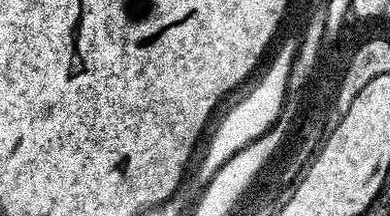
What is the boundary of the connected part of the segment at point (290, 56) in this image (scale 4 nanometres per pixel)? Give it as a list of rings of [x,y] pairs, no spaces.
[[[293,35],[284,37],[273,61],[270,63],[267,71],[252,84],[252,87],[245,98],[241,99],[228,111],[218,122],[211,132],[211,136],[206,142],[204,151],[200,156],[192,172],[192,187],[195,192],[202,192],[210,183],[211,179],[217,173],[218,169],[235,155],[239,150],[244,149],[252,141],[257,140],[265,132],[270,130],[277,121],[282,107],[287,97],[287,87],[290,71],[295,59],[300,52],[300,38]]]

